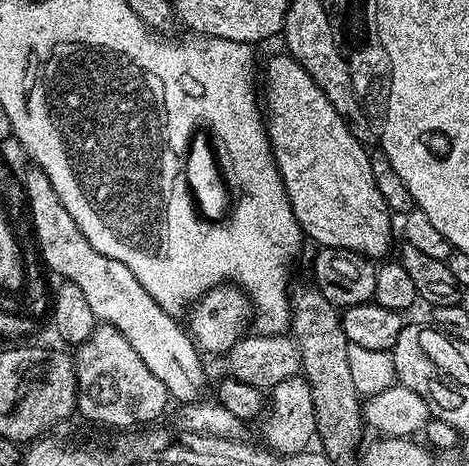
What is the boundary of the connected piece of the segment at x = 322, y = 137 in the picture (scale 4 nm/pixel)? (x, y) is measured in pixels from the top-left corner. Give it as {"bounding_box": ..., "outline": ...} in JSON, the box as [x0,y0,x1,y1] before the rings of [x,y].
{"bounding_box":[263,53,395,260],"outline":[[[280,53],[265,66],[266,94],[264,90],[263,102],[267,107],[267,129],[269,142],[273,145],[273,158],[277,161],[285,194],[289,197],[295,218],[299,220],[302,235],[308,241],[310,238],[318,242],[316,245],[321,248],[343,248],[374,260],[384,259],[393,242],[395,218],[383,196],[379,196],[379,188],[375,188],[370,151],[352,134],[339,112],[335,112],[323,88],[319,88],[319,84],[315,84],[315,80],[311,80],[311,76],[307,76],[305,69],[288,53]]]}

